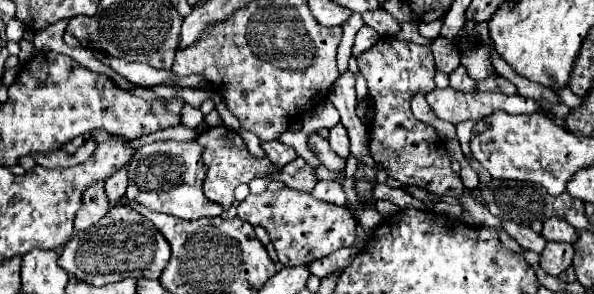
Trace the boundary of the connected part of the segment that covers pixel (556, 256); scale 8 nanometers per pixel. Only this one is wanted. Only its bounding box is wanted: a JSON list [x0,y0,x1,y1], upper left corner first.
[540,243,574,277]

